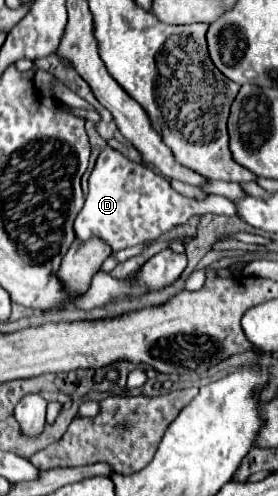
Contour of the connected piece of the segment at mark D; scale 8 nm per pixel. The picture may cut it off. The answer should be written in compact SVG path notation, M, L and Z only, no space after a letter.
M105 148L89 176L89 194L85 198L83 210L75 220L75 234L83 242L99 238L107 242L113 252L117 252L123 248L139 246L143 242L153 242L171 228L185 224L191 216L201 216L207 212L237 216L237 206L225 196L209 196L205 200L185 198L175 192L169 180L155 172L151 166L137 164L127 156L121 156L121 152Z

